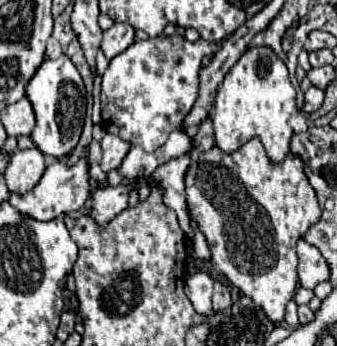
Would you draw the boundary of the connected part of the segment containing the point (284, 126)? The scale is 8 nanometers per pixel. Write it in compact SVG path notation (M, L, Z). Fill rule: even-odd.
M256 46L246 50L240 60L228 70L218 88L214 104L214 138L224 152L236 152L250 138L258 136L272 162L282 162L290 152L290 118L298 114L296 90L290 82L286 64L270 46Z

